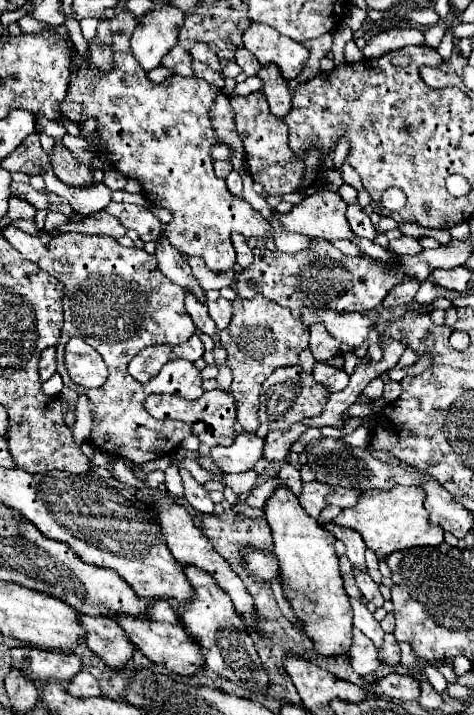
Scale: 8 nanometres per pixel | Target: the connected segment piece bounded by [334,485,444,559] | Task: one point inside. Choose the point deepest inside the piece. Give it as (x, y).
(388, 521)

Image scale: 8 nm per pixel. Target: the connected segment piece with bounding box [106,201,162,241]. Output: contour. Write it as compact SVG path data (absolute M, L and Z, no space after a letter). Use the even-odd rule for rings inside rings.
M110 203L106 213L114 215L126 229L134 229L142 241L156 241L160 235L162 223L150 213L148 207L130 205L130 203Z

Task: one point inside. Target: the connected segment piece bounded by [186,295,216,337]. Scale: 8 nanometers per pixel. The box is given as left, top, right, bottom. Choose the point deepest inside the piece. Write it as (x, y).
(198, 312)

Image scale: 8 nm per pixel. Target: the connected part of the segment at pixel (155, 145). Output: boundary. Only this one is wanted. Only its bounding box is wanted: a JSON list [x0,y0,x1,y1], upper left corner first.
[60,11,272,273]

